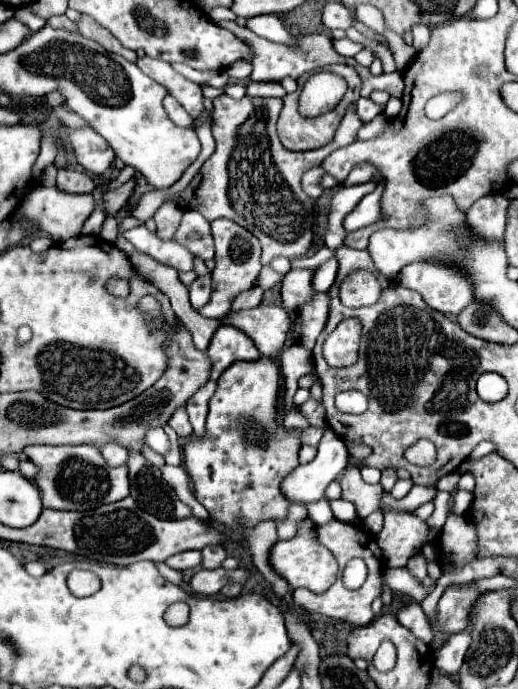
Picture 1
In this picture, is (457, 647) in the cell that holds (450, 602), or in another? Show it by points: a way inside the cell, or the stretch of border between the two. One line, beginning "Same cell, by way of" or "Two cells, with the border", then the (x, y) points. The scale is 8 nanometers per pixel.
Two cells, with the border (434, 650), (439, 650), (446, 643), (446, 640), (451, 635), (469, 629)

